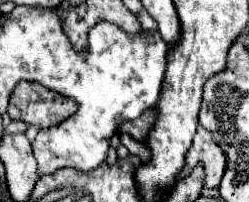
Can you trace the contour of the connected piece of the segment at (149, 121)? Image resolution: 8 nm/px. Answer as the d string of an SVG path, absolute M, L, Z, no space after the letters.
M148 108L148 112L144 112L144 116L120 124L120 132L122 132L122 134L126 132L126 134L130 134L134 140L144 142L146 136L148 136L148 132L152 130L152 124L156 122L156 116L158 116L158 112L156 112L154 108Z

